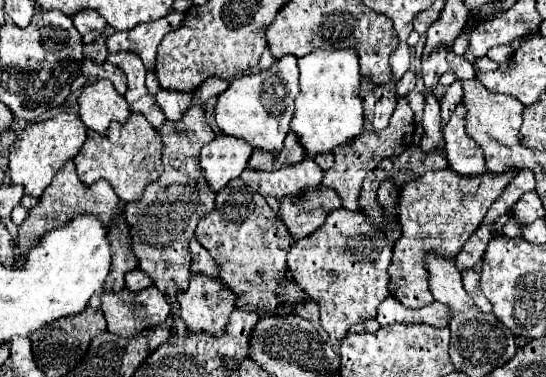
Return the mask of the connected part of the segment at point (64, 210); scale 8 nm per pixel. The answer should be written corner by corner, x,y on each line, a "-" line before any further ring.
68,160
64,168
58,170
52,184
44,190
44,194
40,196
40,202
28,212
28,218
20,224
18,240
16,240
18,252
26,252
26,248
30,248
30,244
34,244
34,240
38,240
42,232
62,226
66,220
70,220
70,216
76,216
78,212
96,212
94,216
102,216
102,222
110,226
112,220
120,214
120,198
114,194
114,190
110,188
110,182
106,180
98,180
90,186
80,182
74,170
74,160

